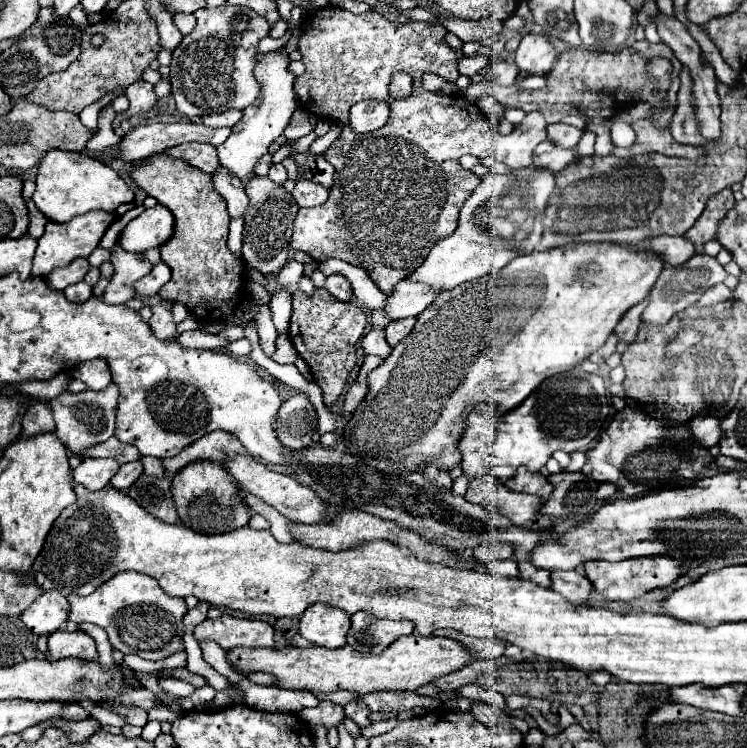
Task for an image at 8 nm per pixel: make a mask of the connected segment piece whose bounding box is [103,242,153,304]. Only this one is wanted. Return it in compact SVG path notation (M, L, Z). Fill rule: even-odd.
M119 242L111 248L111 264L115 266L115 274L103 294L103 300L107 304L125 304L127 300L135 298L133 284L147 276L153 266L143 254L125 252Z

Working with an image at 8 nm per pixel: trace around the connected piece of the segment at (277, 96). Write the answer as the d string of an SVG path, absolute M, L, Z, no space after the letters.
M281 50L275 52L267 52L261 54L257 60L257 68L253 70L259 86L261 86L261 94L259 100L253 106L247 106L243 110L243 118L231 128L229 138L217 146L217 156L219 162L229 168L231 174L235 174L237 178L245 180L249 178L249 174L253 172L255 164L259 162L259 158L263 154L267 154L267 148L271 142L275 142L285 126L289 124L293 112L299 108L299 98L293 90L293 82L295 82L295 74L289 70L289 56L283 54Z

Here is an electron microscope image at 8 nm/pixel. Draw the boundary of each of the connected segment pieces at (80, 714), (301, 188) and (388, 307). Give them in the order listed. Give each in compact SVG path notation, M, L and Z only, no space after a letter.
M69 704L69 710L65 710L65 720L85 720L89 718L89 712L79 704Z
M297 180L297 186L291 194L299 206L311 208L311 206L321 206L327 200L329 190L317 182L311 182L311 180Z
M401 280L395 288L393 294L387 298L387 304L383 308L385 316L389 320L401 320L409 316L419 316L437 296L439 292L433 292L425 284Z

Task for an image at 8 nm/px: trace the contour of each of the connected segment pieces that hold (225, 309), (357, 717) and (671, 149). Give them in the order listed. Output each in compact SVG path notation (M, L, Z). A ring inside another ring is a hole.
M161 152L135 164L131 178L161 206L169 208L175 218L175 234L161 246L161 260L173 270L173 278L159 290L159 296L167 302L181 302L201 324L231 320L237 308L249 300L245 296L247 264L227 248L231 218L225 200L213 190L211 176Z
M355 702L355 704L347 704L347 706L345 706L345 716L347 716L349 720L353 720L353 722L355 722L357 726L361 726L361 728L371 726L369 714L371 714L371 710L367 708L367 704Z
M651 120L633 122L633 130L637 134L635 144L631 148L615 148L613 154L617 158L631 158L637 154L657 152L657 154L665 154L665 156L679 156L679 158L697 161L705 154L702 146L687 146L687 144L675 142L667 128L657 130Z

